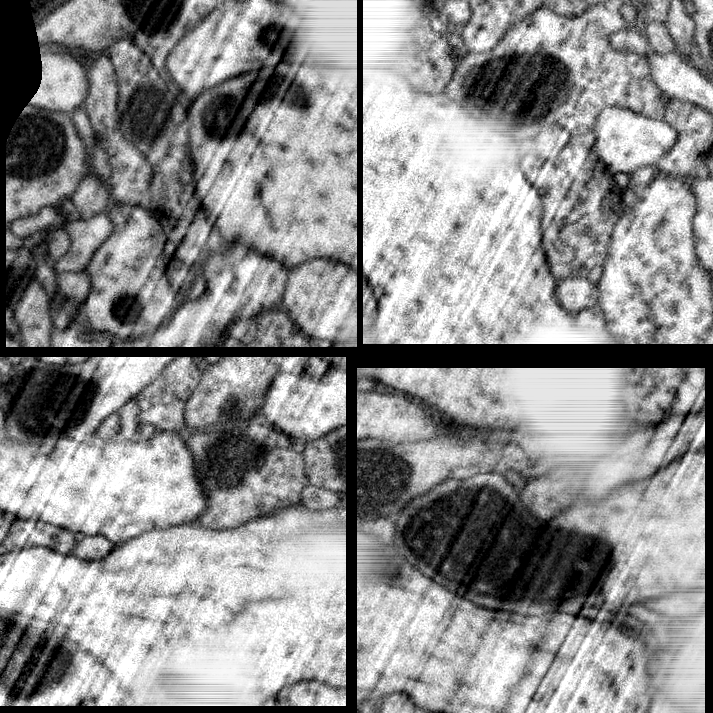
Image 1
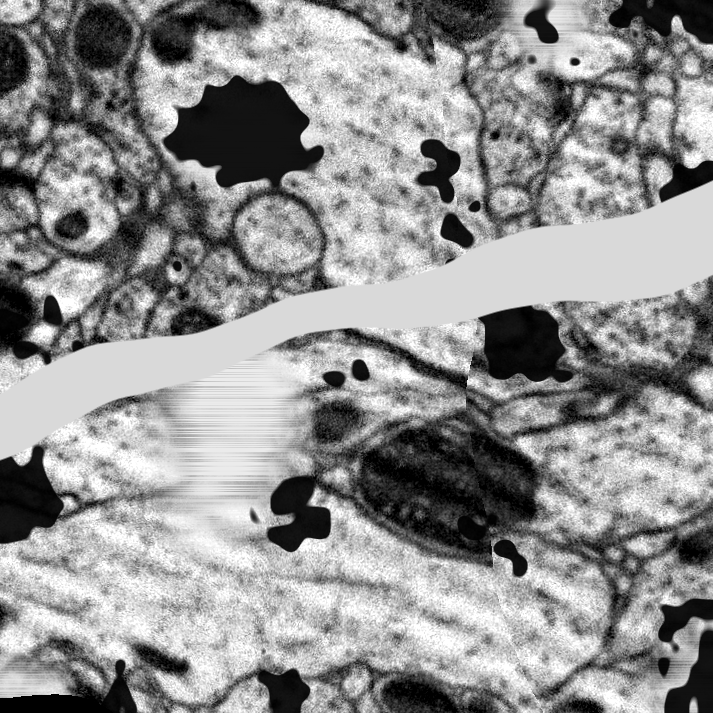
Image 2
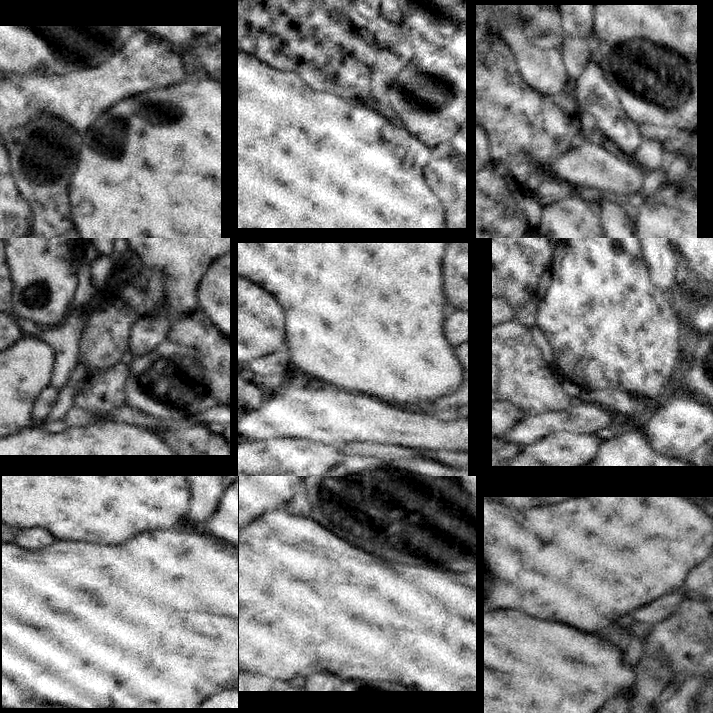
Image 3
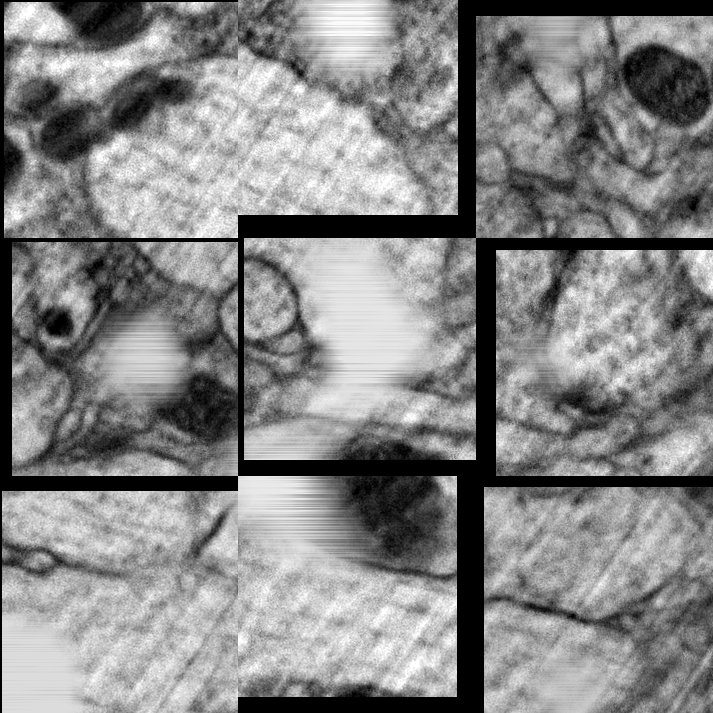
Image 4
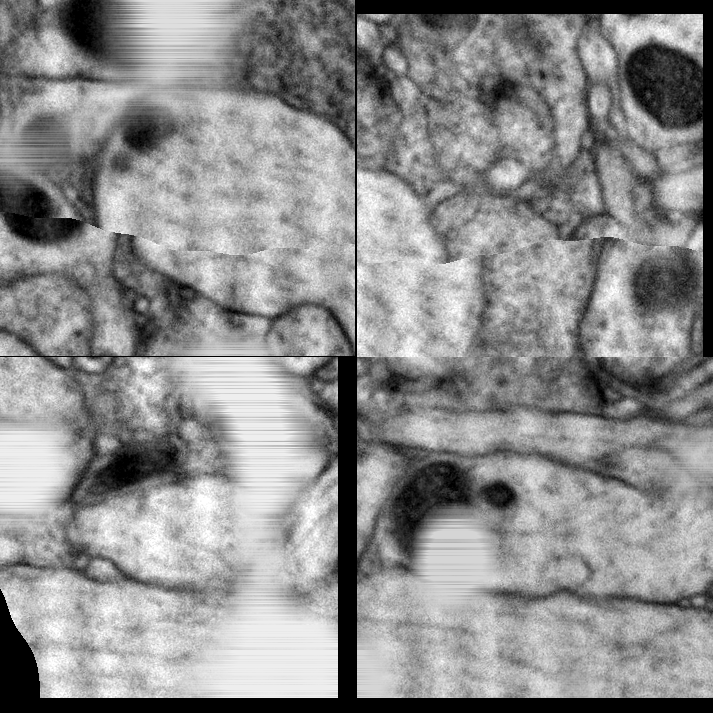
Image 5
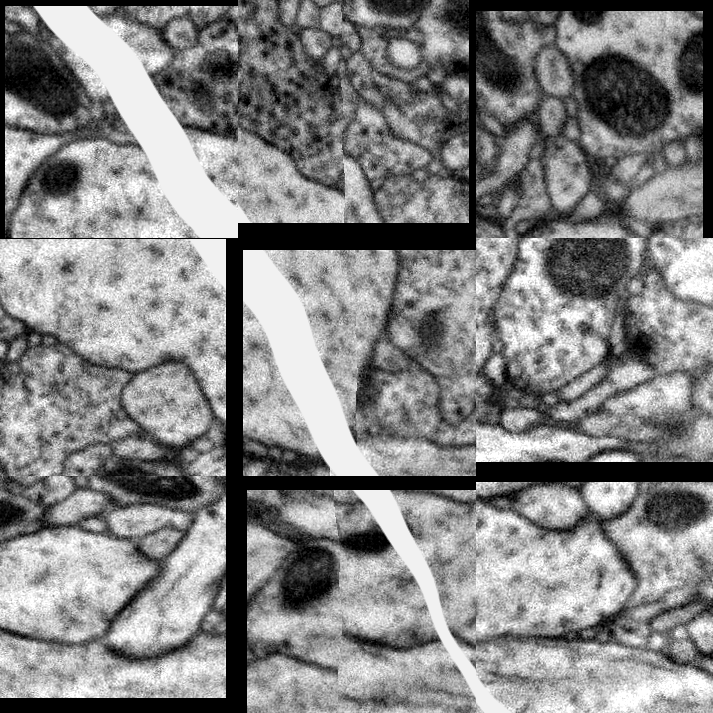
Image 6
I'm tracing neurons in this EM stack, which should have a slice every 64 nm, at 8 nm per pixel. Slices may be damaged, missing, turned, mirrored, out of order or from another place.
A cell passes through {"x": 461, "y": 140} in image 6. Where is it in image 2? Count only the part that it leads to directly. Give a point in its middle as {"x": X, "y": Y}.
{"x": 506, "y": 51}

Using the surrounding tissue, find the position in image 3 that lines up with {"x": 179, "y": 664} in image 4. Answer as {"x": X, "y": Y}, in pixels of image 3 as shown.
{"x": 179, "y": 642}

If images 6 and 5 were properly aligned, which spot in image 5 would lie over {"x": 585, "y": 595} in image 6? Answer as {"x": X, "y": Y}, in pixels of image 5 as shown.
{"x": 693, "y": 563}

